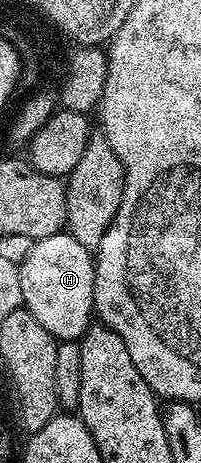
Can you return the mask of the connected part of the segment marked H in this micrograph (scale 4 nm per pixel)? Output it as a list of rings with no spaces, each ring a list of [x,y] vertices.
[[[68,232],[45,236],[36,241],[33,252],[20,262],[19,279],[23,306],[37,316],[41,328],[59,342],[82,339],[93,322],[96,259],[92,251]]]

